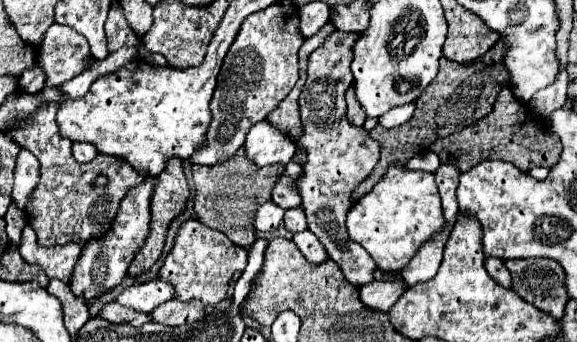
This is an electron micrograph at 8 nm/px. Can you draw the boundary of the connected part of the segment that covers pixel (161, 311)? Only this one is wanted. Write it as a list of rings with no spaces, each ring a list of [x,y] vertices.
[[[168,300],[150,312],[152,322],[166,326],[192,326],[194,322],[202,320],[202,314],[204,306],[198,306],[198,302],[184,304],[178,300]]]

